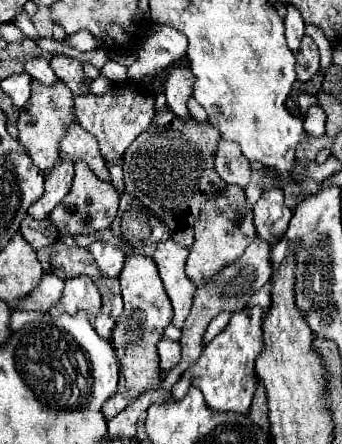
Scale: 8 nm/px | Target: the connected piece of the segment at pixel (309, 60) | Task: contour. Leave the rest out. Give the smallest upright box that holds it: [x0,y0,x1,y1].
[295,37,319,81]

